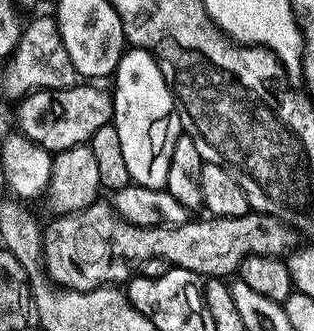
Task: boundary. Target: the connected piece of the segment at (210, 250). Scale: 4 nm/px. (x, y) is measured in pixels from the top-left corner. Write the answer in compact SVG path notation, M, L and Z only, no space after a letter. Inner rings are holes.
M97 202L77 212L65 212L52 218L42 228L42 268L52 284L70 292L93 292L96 288L116 286L127 281L128 252L136 252L137 261L159 261L173 268L190 270L201 278L228 278L239 269L247 256L283 257L293 247L293 229L273 216L248 211L244 216L212 216L208 220L189 219L186 224L170 224L162 228L134 226L117 216L109 203Z

